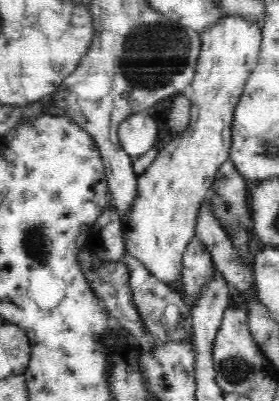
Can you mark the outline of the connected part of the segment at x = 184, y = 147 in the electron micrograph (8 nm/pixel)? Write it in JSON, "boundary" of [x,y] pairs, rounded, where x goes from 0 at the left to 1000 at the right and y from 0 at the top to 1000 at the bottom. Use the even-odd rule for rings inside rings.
{"boundary":[[[821,40],[785,65],[763,65],[756,75],[717,85],[731,117],[717,132],[703,187],[670,232],[688,259],[677,309],[656,329],[616,334],[613,352],[577,369],[520,434],[502,439],[502,486],[484,524],[473,526],[473,544],[444,556],[448,601],[459,636],[498,646],[577,701],[620,706],[645,696],[652,638],[703,589],[717,526],[749,491],[749,476],[774,451],[774,434],[792,411],[824,397],[842,277],[935,135],[939,75],[935,65],[900,65],[857,45]]]}

